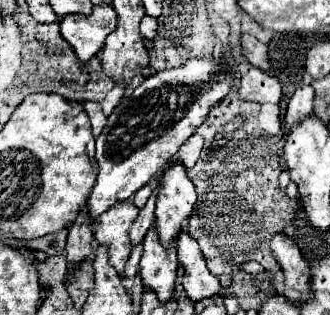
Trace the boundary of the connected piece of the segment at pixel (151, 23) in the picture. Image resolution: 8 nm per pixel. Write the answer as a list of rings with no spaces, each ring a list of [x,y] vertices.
[[[145,16],[143,22],[141,22],[141,34],[143,34],[147,40],[155,40],[155,38],[157,38],[157,20]]]

